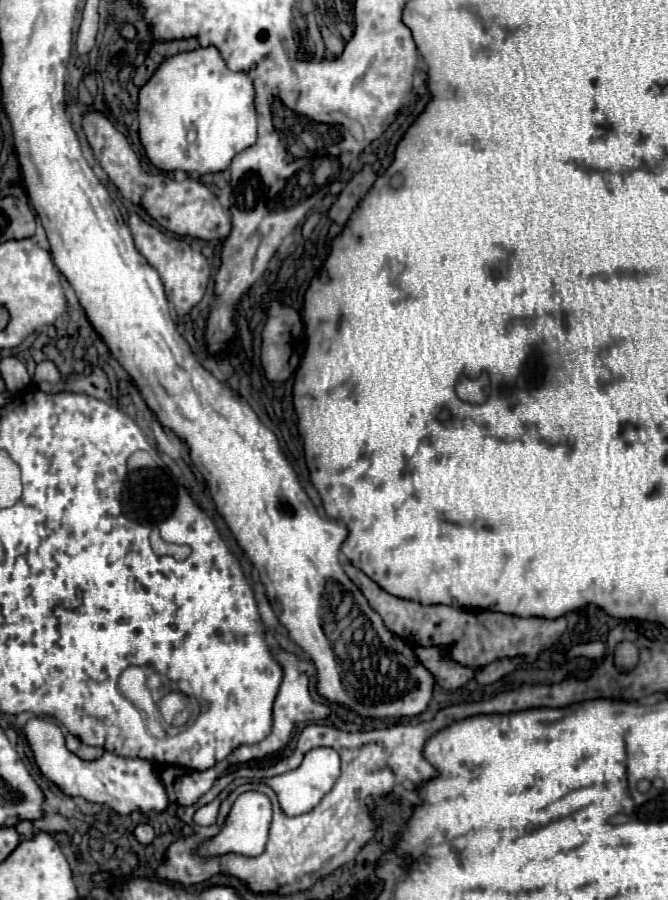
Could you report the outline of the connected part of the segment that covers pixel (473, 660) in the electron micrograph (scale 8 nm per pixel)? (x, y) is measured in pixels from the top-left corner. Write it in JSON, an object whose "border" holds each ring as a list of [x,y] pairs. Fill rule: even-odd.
{"border":[[[341,555],[341,565],[347,573],[347,577],[361,589],[365,599],[369,601],[371,609],[377,611],[385,623],[385,627],[399,635],[401,639],[409,643],[419,643],[423,647],[431,645],[449,645],[453,647],[447,655],[449,659],[455,659],[463,665],[485,667],[493,663],[495,659],[503,657],[515,657],[525,655],[529,661],[537,659],[537,653],[543,649],[551,649],[559,637],[563,635],[567,627],[567,619],[543,619],[543,617],[517,617],[517,615],[505,615],[505,613],[467,613],[449,605],[421,605],[417,601],[399,599],[395,595],[389,595],[383,591],[375,581],[371,581],[361,569],[353,567],[349,559]]]}

